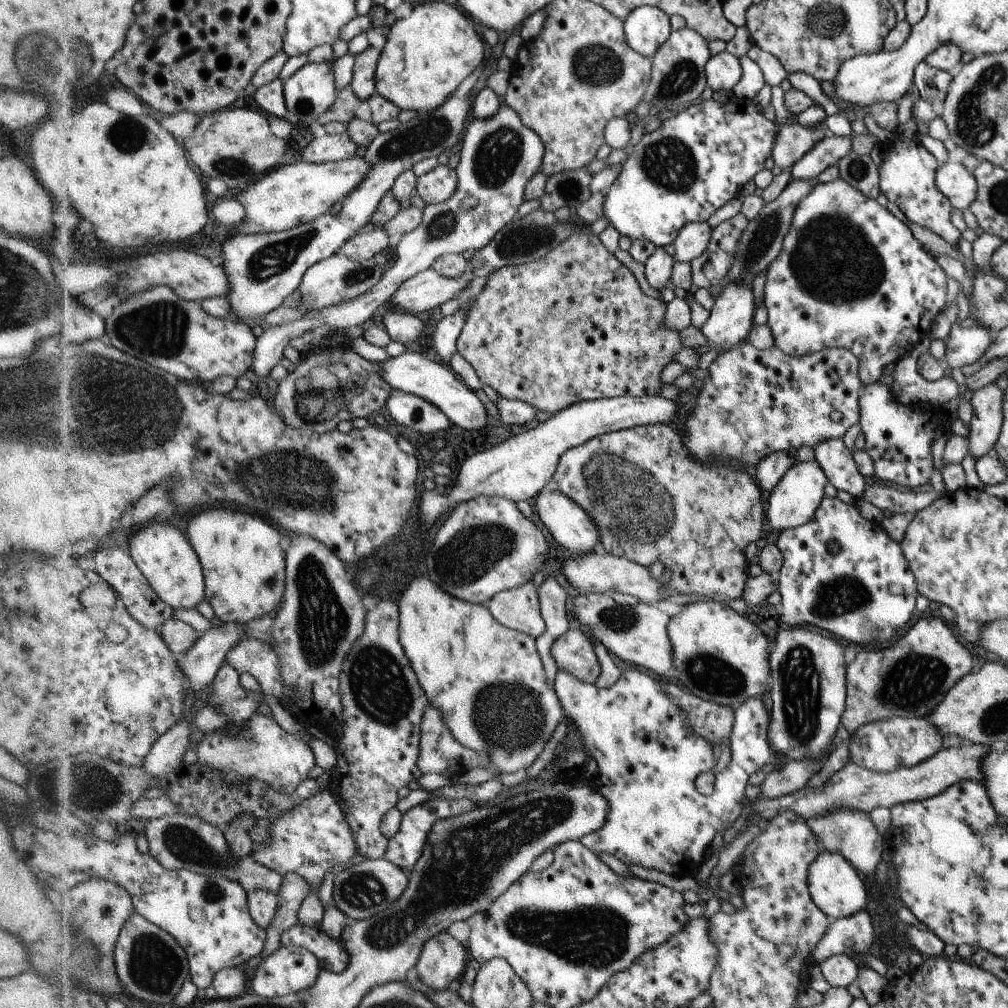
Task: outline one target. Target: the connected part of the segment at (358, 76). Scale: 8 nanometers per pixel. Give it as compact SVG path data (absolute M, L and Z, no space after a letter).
M369 46L363 53L355 56L353 79L350 86L354 94L362 100L368 100L372 93L376 92L375 70L380 53L379 48Z

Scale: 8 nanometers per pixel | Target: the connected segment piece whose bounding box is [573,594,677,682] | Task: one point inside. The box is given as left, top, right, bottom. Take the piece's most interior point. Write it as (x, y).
(638, 634)

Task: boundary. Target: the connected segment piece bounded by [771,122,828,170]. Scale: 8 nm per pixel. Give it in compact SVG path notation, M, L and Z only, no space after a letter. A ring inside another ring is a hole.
M825 122L819 127L807 127L800 123L784 125L771 157L782 170L791 169L826 134L828 130Z

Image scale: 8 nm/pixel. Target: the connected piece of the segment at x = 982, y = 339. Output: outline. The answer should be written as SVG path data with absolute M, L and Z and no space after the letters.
M956 322L951 326L948 340L944 340L945 356L942 360L948 370L963 369L982 357L992 341L988 329L978 325L966 328Z

